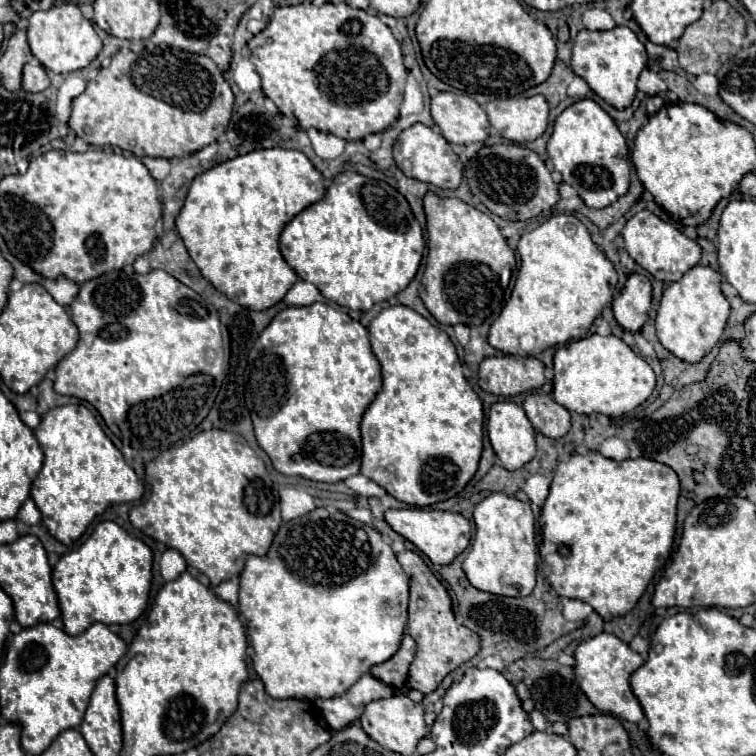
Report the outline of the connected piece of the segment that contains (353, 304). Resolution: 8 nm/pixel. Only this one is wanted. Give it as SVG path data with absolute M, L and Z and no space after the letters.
M341 172L333 178L325 196L299 212L281 232L279 248L285 262L305 282L317 286L317 290L331 302L349 310L367 312L377 302L385 302L413 280L423 258L423 230L415 220L407 200L387 182L379 182L357 172Z

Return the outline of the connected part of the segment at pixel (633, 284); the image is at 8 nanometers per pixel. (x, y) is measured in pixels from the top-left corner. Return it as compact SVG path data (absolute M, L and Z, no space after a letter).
M631 274L621 294L613 300L613 314L621 328L639 332L651 308L651 282L647 276Z

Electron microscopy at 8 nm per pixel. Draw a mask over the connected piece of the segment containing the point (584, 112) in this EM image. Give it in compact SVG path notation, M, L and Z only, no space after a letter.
M579 100L565 108L553 126L553 134L547 142L547 154L549 160L553 162L553 168L563 176L563 182L573 186L579 194L579 198L589 206L589 208L607 208L613 204L613 200L619 200L625 196L629 190L629 148L625 142L625 136L619 132L617 124L611 120L611 116L593 100Z

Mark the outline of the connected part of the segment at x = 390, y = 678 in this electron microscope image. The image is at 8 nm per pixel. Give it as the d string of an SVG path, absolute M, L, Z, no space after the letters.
M405 634L397 654L393 658L389 658L387 662L373 666L371 674L391 688L403 688L407 682L407 674L409 674L413 656L415 656L415 640L409 634Z

